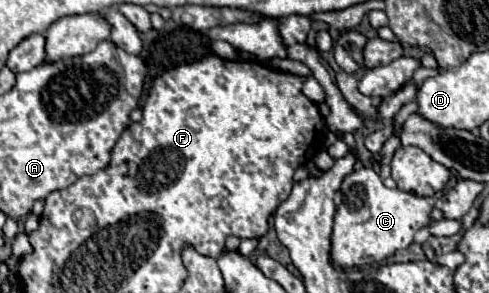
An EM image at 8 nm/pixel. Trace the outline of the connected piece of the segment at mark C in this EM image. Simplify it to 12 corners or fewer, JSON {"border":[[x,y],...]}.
{"border":[[371,167],[343,179],[331,257],[381,263],[431,221],[431,197]]}

